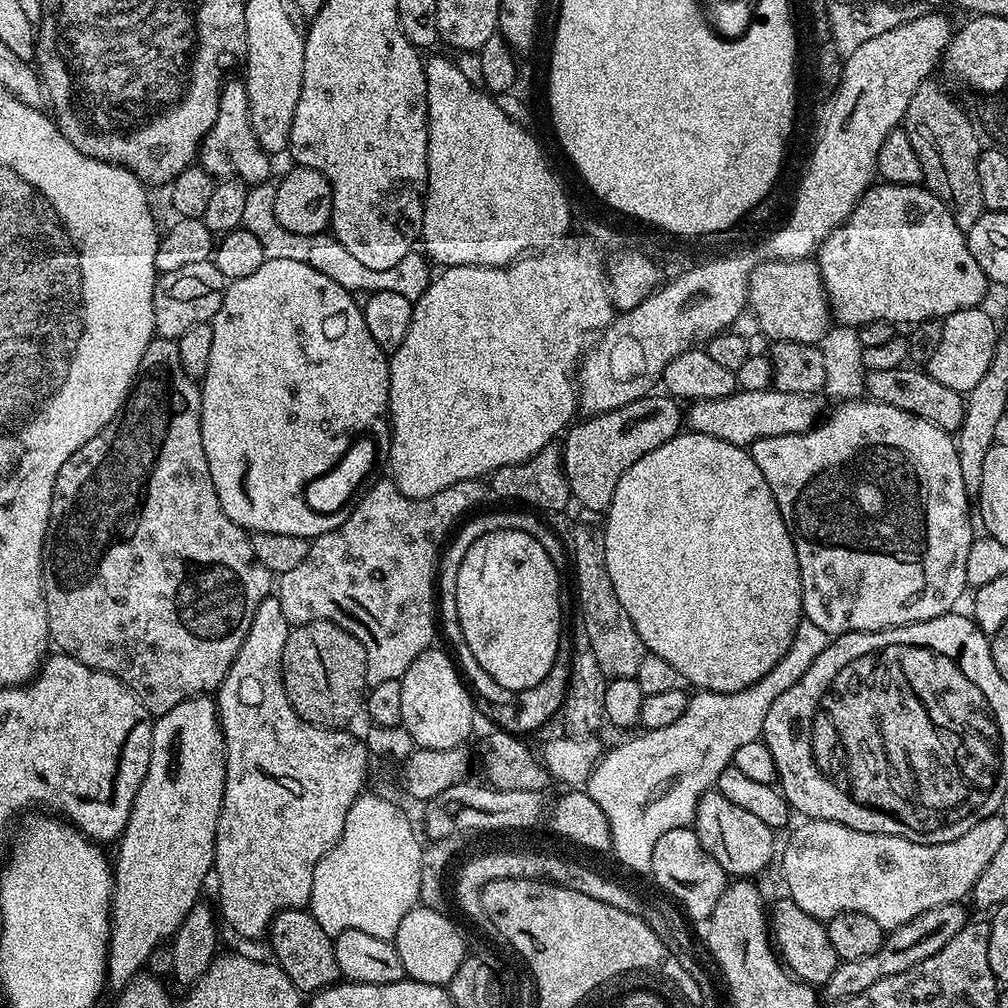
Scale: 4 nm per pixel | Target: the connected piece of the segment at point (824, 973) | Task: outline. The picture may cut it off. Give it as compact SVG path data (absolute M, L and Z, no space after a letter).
M783 898L770 908L770 935L773 945L789 972L798 980L813 986L827 985L830 974L840 965L840 955L830 942L825 921L815 920L806 910L798 907L790 898Z

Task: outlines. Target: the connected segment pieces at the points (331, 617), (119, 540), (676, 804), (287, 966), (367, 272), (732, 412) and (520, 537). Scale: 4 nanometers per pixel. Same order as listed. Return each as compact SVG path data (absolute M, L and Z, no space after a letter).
M381 478L375 481L372 487L369 488L368 493L360 499L358 506L354 506L350 518L346 518L346 522L342 522L340 528L335 528L326 534L315 537L310 543L310 554L306 554L306 559L295 570L286 570L286 574L278 577L274 594L282 606L282 614L286 614L286 622L289 626L305 624L306 622L318 622L319 620L334 622L340 628L345 628L350 634L354 634L354 638L358 638L358 642L362 642L368 659L366 662L366 678L369 685L399 680L400 677L406 674L410 662L414 662L414 658L418 658L418 654L422 654L427 648L433 647L435 640L432 639L438 636L438 600L434 595L434 589L438 584L438 561L442 555L442 549L445 547L453 529L469 513L479 509L483 505L480 503L486 498L489 499L489 496L489 485L483 479L454 482L454 486L446 486L446 490L438 490L438 494L430 494L426 498L410 498L406 494L402 494L402 490L398 490L398 486L390 478Z
M156 336L146 346L146 354L142 354L142 362L136 371L136 378L132 381L132 386L128 394L127 400L124 401L124 407L120 409L120 415L116 416L103 428L98 434L94 434L94 438L90 438L90 442L86 442L86 446L82 446L78 450L74 450L74 454L70 454L70 458L66 458L66 462L62 466L62 470L58 470L58 478L52 487L52 501L50 502L50 518L48 519L48 533L44 539L44 601L46 602L46 618L48 619L48 638L53 645L56 644L61 653L66 656L72 656L78 662L82 662L86 666L90 666L99 672L110 674L114 678L118 678L125 686L138 697L139 700L146 706L146 710L153 717L166 714L170 710L174 710L174 706L178 706L178 702L186 702L195 696L212 694L219 689L220 684L226 678L226 674L230 670L230 666L234 662L234 658L238 654L238 650L242 650L242 642L246 642L246 634L250 630L250 626L254 622L254 610L258 610L258 606L270 595L274 588L274 576L266 570L266 566L262 566L262 562L258 562L258 558L254 558L254 550L252 549L252 537L245 529L241 528L226 514L226 510L222 510L222 502L218 502L218 490L214 490L214 478L210 478L210 466L206 462L206 450L202 450L202 426L200 425L200 390L201 385L190 375L186 374L186 370L182 370L182 358L178 355L178 346L176 340L166 336Z
M801 619L798 630L794 634L794 642L790 642L790 650L758 682L754 682L746 690L737 692L705 692L696 690L688 699L686 710L670 726L653 732L645 731L644 736L638 736L624 742L613 749L610 748L601 756L595 770L584 785L584 790L590 794L594 802L601 806L606 814L608 825L611 828L612 848L617 858L630 870L647 875L652 866L654 842L662 838L668 830L687 828L695 821L698 802L715 785L716 780L726 770L738 754L738 749L746 746L746 742L761 739L764 734L766 714L770 714L770 706L778 699L778 694L786 694L810 666L814 666L818 654L826 650L830 637L826 630L814 626L814 622Z
M285 908L272 920L270 937L272 936L272 952L275 963L294 982L294 986L302 994L315 994L321 988L330 988L341 979L336 945L333 937L318 926L311 911L304 908Z
M265 182L253 185L247 194L245 213L242 214L243 222L241 227L252 232L260 244L262 244L265 259L289 259L294 262L306 262L308 266L313 266L314 270L326 274L334 282L342 286L347 292L353 294L371 294L373 292L399 294L407 300L416 301L425 293L432 281L432 273L428 266L427 257L419 251L408 252L404 258L392 266L389 270L373 270L370 266L365 266L354 254L350 254L336 237L331 233L323 232L318 235L296 234L294 231L286 230L278 225L274 218L274 194L276 184Z
M775 386L764 390L737 390L726 398L710 398L689 403L686 408L686 428L689 432L706 434L710 438L718 438L722 442L730 442L739 448L748 448L755 440L762 438L778 438L786 434L802 434L810 432L821 419L820 411L824 408L825 397L820 394L790 394L780 392Z
M494 530L479 536L474 546L466 550L462 566L458 566L458 622L462 626L466 646L470 646L474 658L478 658L478 666L482 666L482 670L486 670L486 674L490 674L490 678L508 692L519 694L530 690L530 686L538 686L538 682L550 674L550 666L554 666L562 635L560 576L542 542L530 538L530 534L522 534L522 530Z

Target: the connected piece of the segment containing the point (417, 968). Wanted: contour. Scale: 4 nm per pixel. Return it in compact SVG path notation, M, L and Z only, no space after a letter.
M417 906L402 918L402 926L398 926L395 938L398 958L402 958L402 966L407 979L417 980L423 984L447 986L458 974L458 966L462 966L466 949L466 937L454 921L444 912L435 912L423 906Z

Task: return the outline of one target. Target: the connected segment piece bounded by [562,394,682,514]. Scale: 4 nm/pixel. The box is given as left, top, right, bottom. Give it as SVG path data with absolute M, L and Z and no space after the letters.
M649 394L613 412L588 416L585 424L576 422L567 429L562 440L564 473L575 503L577 500L592 512L607 513L616 499L620 476L638 458L650 454L650 450L658 450L658 446L678 435L682 428L681 405L667 394L656 395Z

